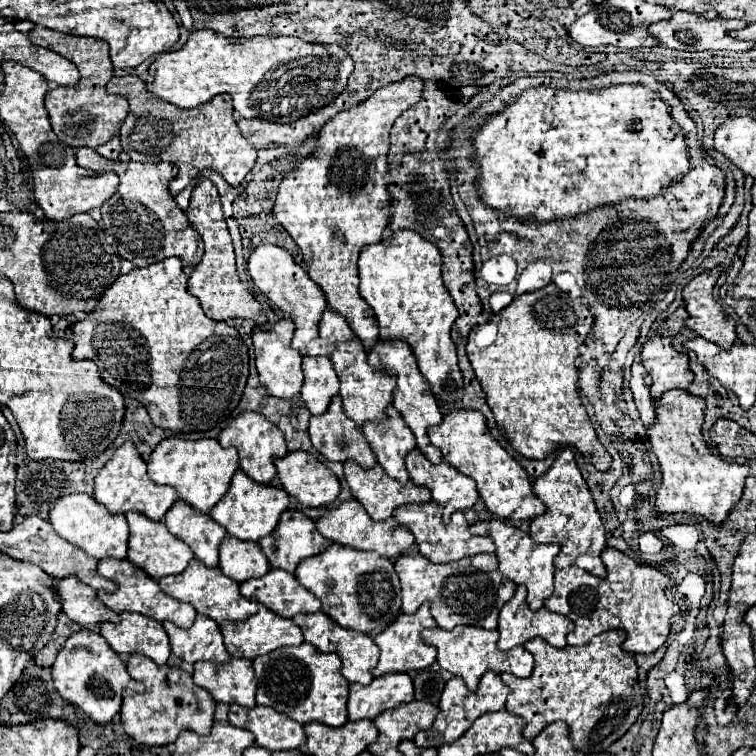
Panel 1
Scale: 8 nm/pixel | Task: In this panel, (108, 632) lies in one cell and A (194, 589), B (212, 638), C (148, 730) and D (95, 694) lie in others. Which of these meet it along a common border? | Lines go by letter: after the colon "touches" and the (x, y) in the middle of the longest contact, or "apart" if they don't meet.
A: apart
B: touches (167, 636)
C: touches (148, 658)
D: touches (107, 642)

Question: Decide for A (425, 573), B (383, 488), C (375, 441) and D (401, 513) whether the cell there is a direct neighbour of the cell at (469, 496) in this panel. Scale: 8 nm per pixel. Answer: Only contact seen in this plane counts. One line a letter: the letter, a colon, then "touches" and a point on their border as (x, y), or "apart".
A: apart
B: touches (423, 486)
C: touches (405, 463)
D: touches (442, 509)

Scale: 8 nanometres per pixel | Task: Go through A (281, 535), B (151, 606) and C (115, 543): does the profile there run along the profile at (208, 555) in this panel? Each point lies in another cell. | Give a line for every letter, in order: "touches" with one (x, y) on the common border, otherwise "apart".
A: apart
B: apart
C: apart

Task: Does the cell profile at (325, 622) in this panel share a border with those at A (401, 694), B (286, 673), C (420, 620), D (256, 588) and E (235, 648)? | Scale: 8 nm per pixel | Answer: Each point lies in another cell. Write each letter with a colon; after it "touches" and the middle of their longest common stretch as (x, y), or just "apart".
A: touches (361, 684)
B: touches (330, 652)
C: touches (378, 655)
D: touches (305, 612)
E: touches (299, 628)

